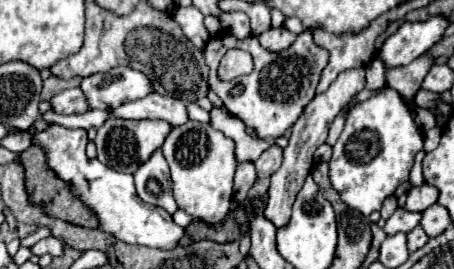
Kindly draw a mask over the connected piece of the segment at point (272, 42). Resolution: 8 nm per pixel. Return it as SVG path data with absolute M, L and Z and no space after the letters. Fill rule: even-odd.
M280 26L280 28L270 28L262 34L258 34L258 40L260 44L270 50L270 52L280 52L284 48L288 48L294 40L296 40L296 34L292 34L288 28Z

